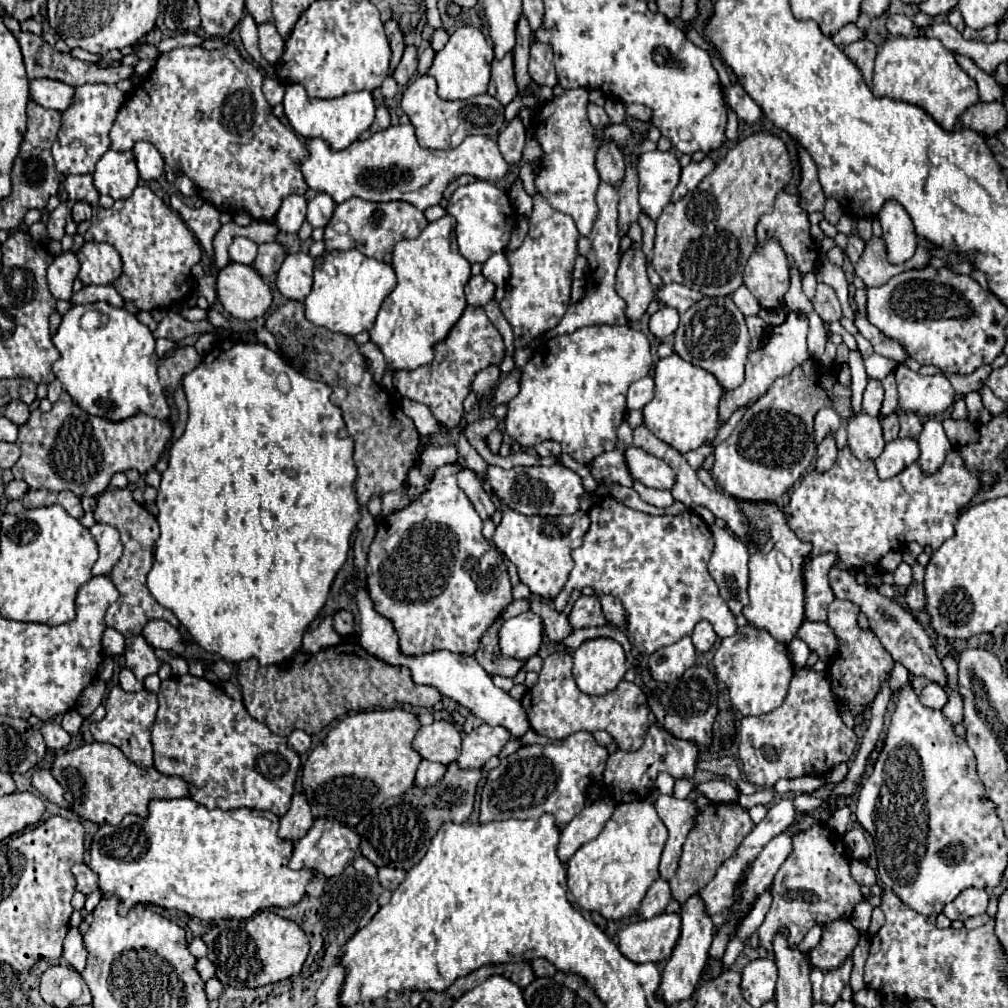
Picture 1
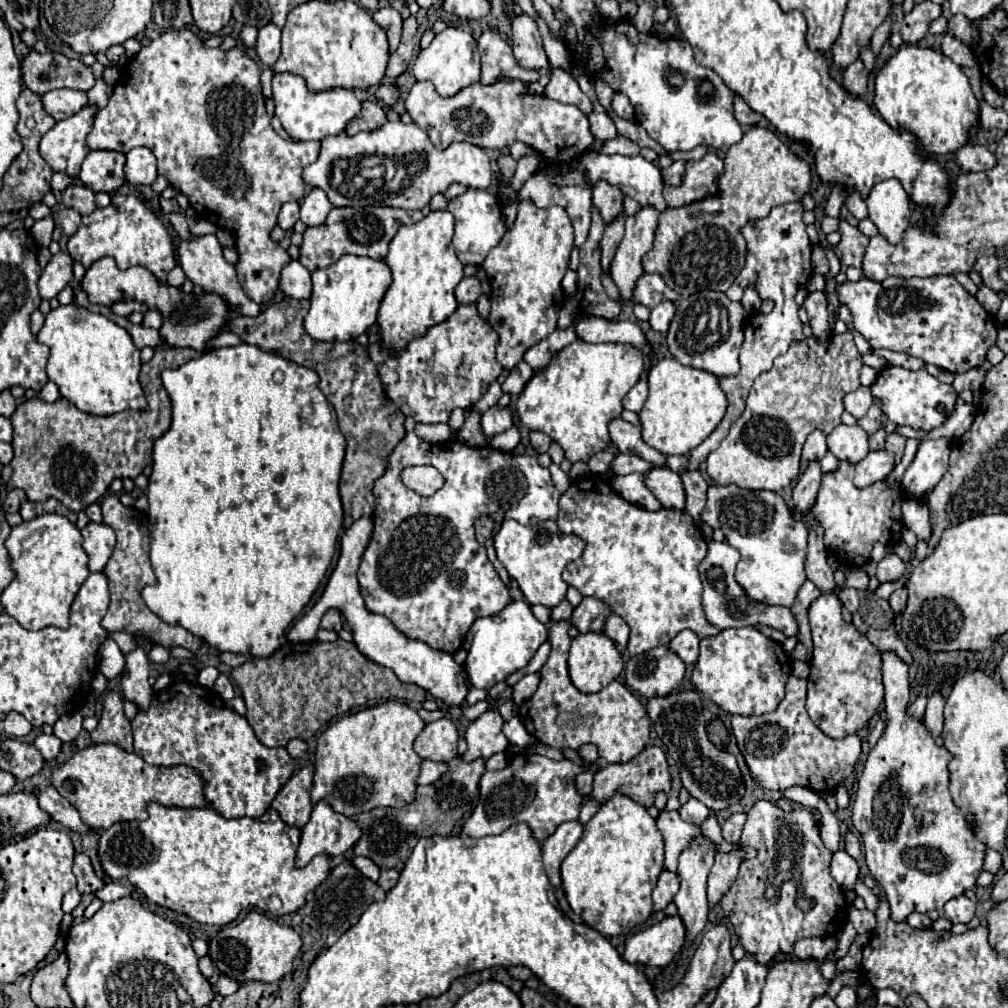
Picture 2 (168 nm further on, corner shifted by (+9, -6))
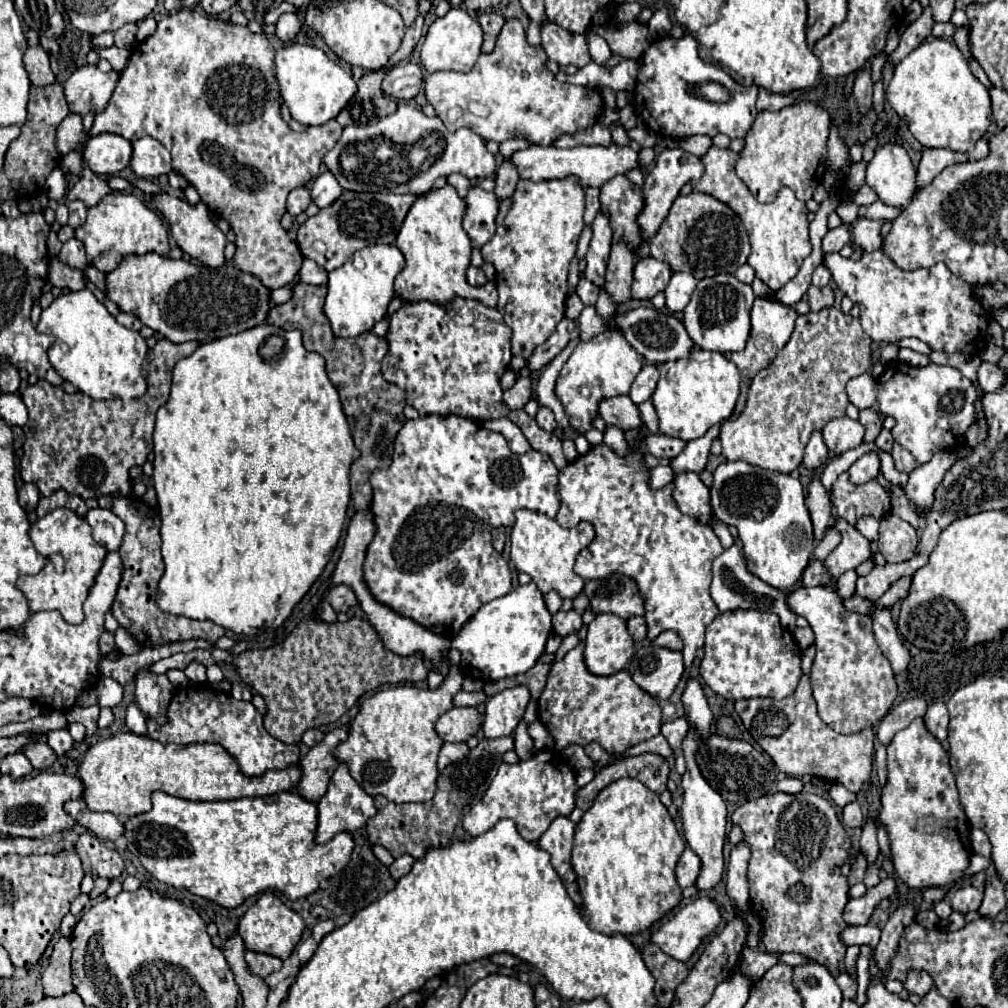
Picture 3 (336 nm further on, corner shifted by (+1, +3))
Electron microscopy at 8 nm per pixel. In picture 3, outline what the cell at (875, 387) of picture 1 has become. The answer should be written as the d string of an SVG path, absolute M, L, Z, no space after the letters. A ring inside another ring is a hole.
M865 372L847 382L847 396L849 396L849 402L855 404L859 410L871 408L877 400L877 382L873 380L871 374Z

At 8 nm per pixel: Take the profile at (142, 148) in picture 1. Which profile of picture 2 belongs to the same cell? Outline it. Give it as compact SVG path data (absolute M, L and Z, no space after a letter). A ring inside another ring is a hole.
M135 147L127 153L125 177L131 185L151 185L157 179L157 161L147 147Z

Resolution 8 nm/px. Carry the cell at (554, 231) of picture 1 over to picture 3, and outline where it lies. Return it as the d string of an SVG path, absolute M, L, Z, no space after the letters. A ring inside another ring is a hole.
M575 176L567 180L545 180L545 182L531 182L519 180L517 190L513 194L513 206L505 216L503 224L497 228L495 236L481 248L483 260L491 262L497 270L497 290L499 290L499 304L497 310L503 314L507 326L513 330L511 338L511 352L515 356L529 358L531 352L555 332L555 324L565 316L565 300L569 294L567 276L569 264L575 258L577 238L583 230L583 212L585 212L585 192L579 186Z

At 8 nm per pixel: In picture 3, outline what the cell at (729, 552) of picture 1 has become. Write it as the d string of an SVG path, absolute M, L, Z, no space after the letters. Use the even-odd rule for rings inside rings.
M733 544L727 548L721 556L713 560L713 582L711 582L711 598L717 604L719 612L735 612L735 608L747 608L747 610L761 610L761 612L775 612L781 620L781 624L789 630L795 630L797 614L791 612L787 604L787 594L783 590L777 590L763 580L759 580L755 574L751 574L745 566L745 558L741 554L741 548Z

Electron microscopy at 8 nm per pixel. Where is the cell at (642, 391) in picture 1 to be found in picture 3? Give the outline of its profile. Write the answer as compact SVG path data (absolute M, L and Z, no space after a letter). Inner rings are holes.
M645 364L641 368L641 372L637 374L635 382L631 384L631 392L629 392L629 398L635 402L635 404L641 404L645 400L651 400L651 394L657 386L657 380L659 380L659 370L655 364Z

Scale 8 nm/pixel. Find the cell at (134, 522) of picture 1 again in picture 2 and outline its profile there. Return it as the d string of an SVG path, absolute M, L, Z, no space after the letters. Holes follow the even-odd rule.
M105 495L101 499L101 509L103 509L103 523L113 527L117 533L117 545L113 549L113 555L103 569L103 573L109 579L109 593L111 593L111 603L107 609L107 615L101 619L101 625L113 633L113 631L123 631L133 637L145 637L153 645L161 645L165 649L173 647L185 647L189 651L197 651L201 647L201 639L189 633L187 629L179 625L169 625L161 621L155 613L149 611L145 601L141 599L141 589L149 583L155 581L151 563L149 563L149 521L143 511L137 511L135 507L123 507L117 495Z

